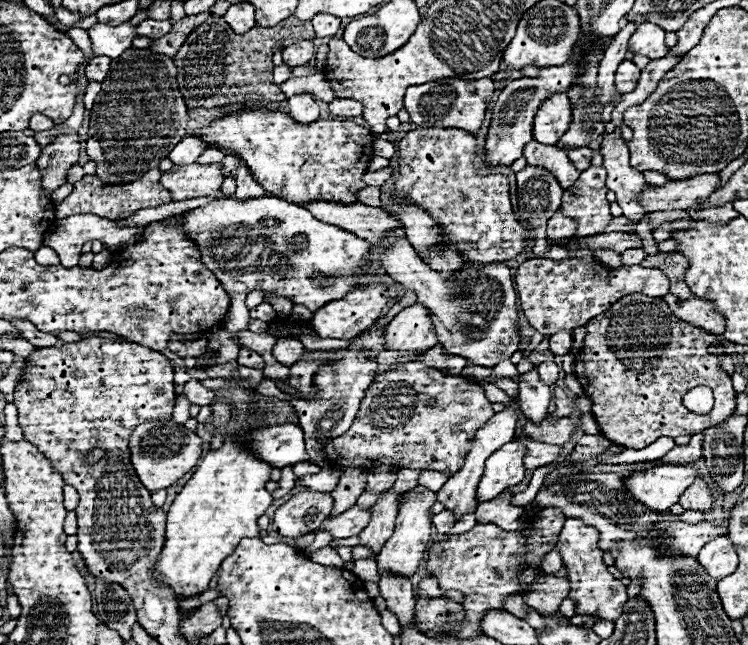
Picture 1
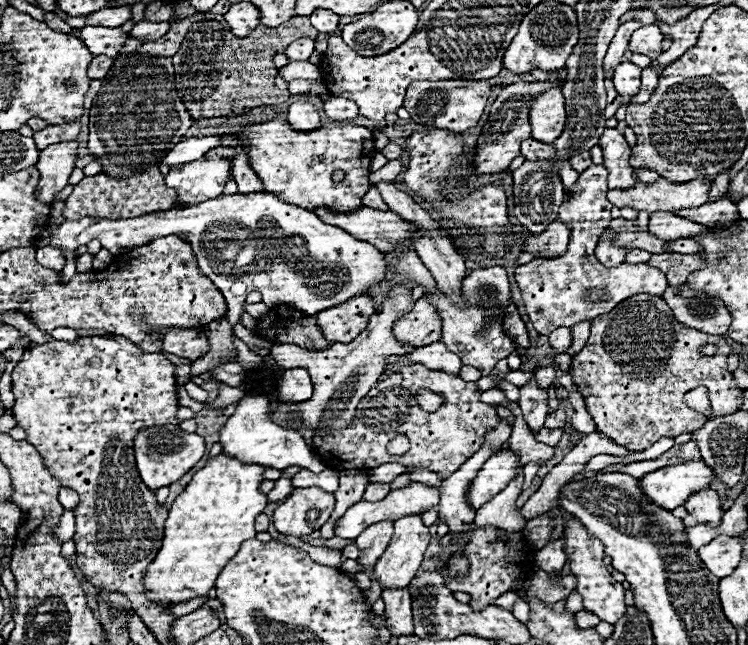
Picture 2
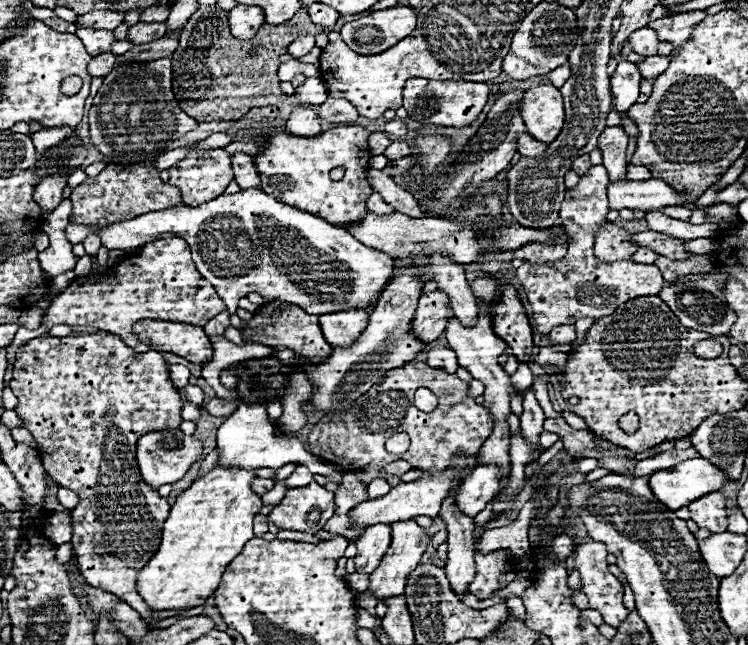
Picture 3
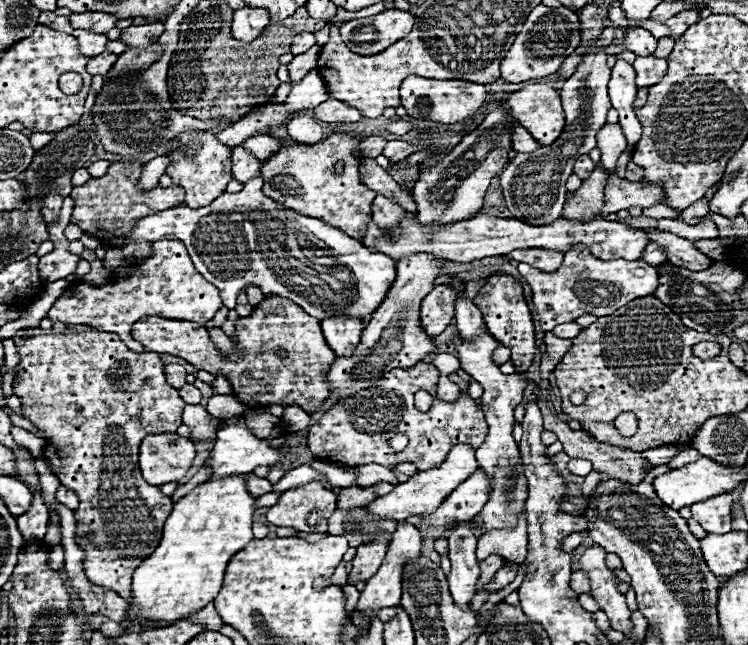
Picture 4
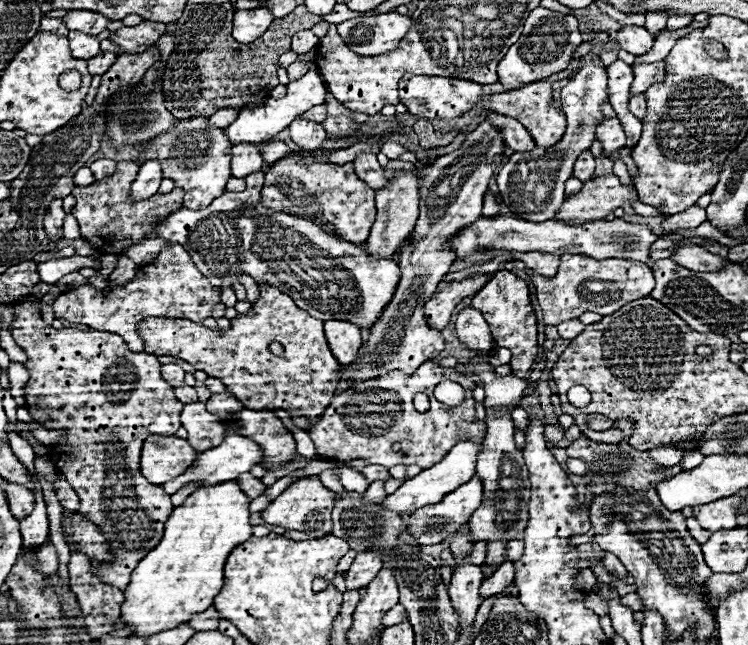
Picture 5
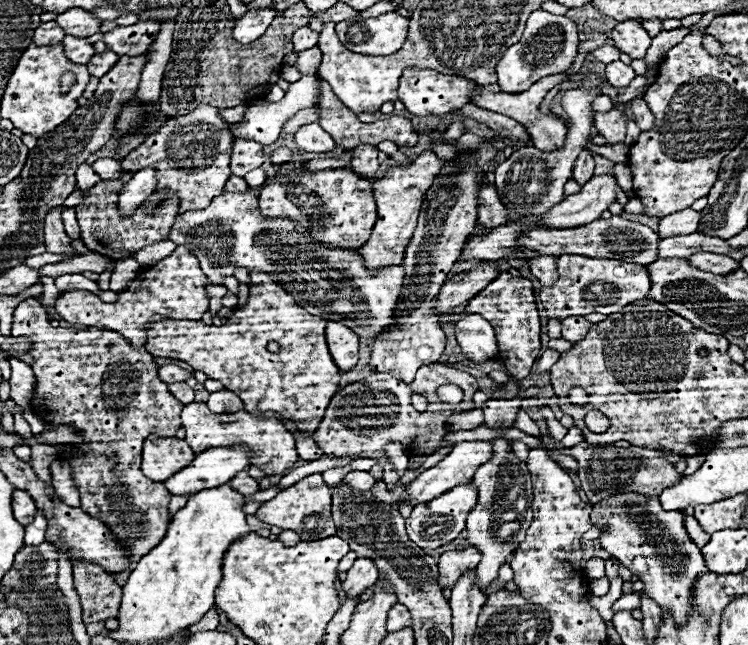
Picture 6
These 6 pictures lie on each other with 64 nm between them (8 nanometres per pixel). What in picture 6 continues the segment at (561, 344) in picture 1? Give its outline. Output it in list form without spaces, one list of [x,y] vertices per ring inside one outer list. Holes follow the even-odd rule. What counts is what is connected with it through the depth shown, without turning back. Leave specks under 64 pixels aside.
[[[568,316],[568,320],[562,320],[562,338],[568,342],[582,340],[588,334],[588,328],[592,328],[592,322],[584,316]]]

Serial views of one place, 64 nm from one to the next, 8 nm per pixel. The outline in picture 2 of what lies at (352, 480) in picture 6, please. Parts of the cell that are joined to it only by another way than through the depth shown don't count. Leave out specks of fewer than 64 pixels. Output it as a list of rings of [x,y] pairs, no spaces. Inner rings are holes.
[[[244,396],[238,402],[236,412],[220,430],[220,444],[222,452],[236,456],[236,460],[244,460],[244,464],[264,464],[266,468],[276,470],[284,470],[288,466],[302,466],[312,470],[314,474],[326,470],[326,464],[322,464],[322,460],[306,446],[304,438],[296,430],[282,428],[270,420],[266,396]]]

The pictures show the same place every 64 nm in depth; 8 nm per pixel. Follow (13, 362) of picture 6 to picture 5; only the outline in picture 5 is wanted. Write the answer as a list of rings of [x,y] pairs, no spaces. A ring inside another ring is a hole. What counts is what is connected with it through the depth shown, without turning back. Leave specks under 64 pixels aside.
[[[10,362],[8,370],[10,370],[10,394],[18,406],[24,406],[24,388],[30,380],[28,370],[20,362]]]

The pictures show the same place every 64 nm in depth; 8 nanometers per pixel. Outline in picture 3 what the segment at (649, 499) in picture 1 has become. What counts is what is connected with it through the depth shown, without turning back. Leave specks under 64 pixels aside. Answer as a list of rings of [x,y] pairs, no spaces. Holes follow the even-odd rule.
[[[694,458],[680,462],[674,468],[654,472],[650,478],[650,490],[662,504],[678,510],[708,492],[718,492],[728,482],[728,476],[710,460]]]

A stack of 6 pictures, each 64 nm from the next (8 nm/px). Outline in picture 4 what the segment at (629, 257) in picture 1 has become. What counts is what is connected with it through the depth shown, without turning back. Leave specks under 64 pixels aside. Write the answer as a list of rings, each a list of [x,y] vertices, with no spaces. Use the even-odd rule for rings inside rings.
[[[648,244],[646,250],[644,250],[644,256],[642,256],[640,260],[648,262],[648,264],[652,264],[652,266],[658,266],[660,262],[666,260],[666,252],[664,252],[664,248],[660,248],[658,244]]]

